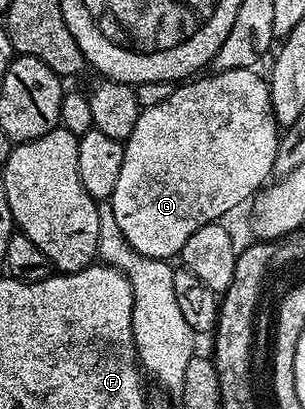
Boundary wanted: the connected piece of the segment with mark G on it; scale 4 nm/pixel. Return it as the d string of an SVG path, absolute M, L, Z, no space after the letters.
M253 68L231 69L223 72L216 71L214 74L210 74L211 76L202 75L200 78L190 79L188 82L174 87L172 94L163 102L159 102L159 106L146 108L138 116L135 130L131 130L128 140L124 141L123 170L119 170L119 182L115 182L111 203L115 223L118 224L119 230L123 230L123 238L139 254L143 254L147 258L168 261L180 257L187 238L191 238L191 234L195 234L195 230L208 224L218 223L223 218L221 216L239 207L246 199L246 202L252 199L270 179L274 168L275 152L281 136L279 125L273 116L268 81L262 75L260 77L257 72Z

